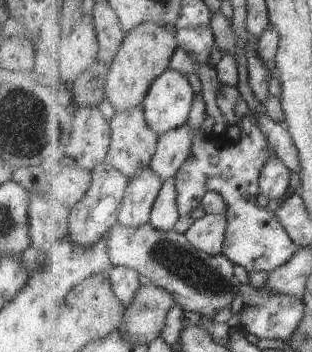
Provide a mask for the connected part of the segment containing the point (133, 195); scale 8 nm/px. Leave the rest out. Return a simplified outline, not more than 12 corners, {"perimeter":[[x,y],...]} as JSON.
{"perimeter":[[153,168],[133,177],[120,224],[151,223],[164,180]]}

